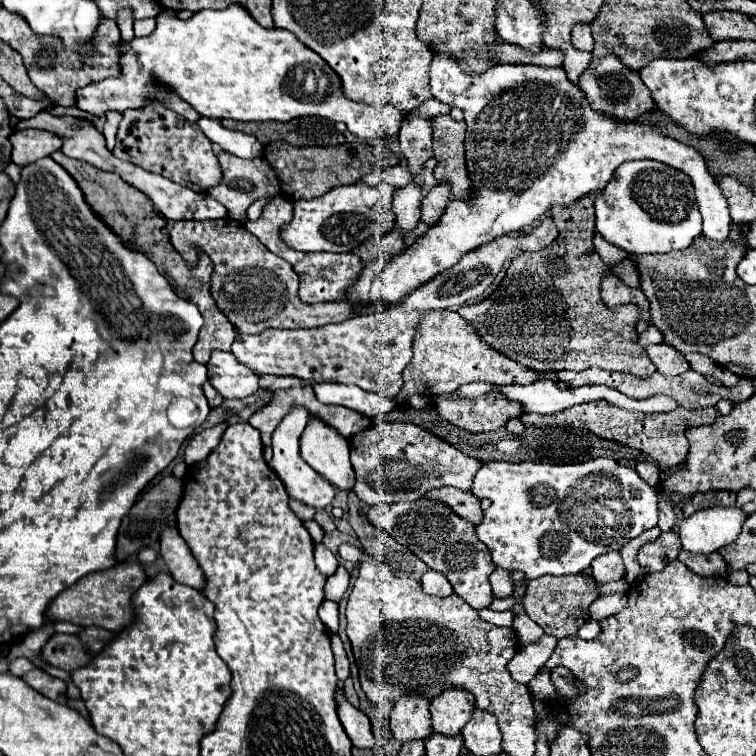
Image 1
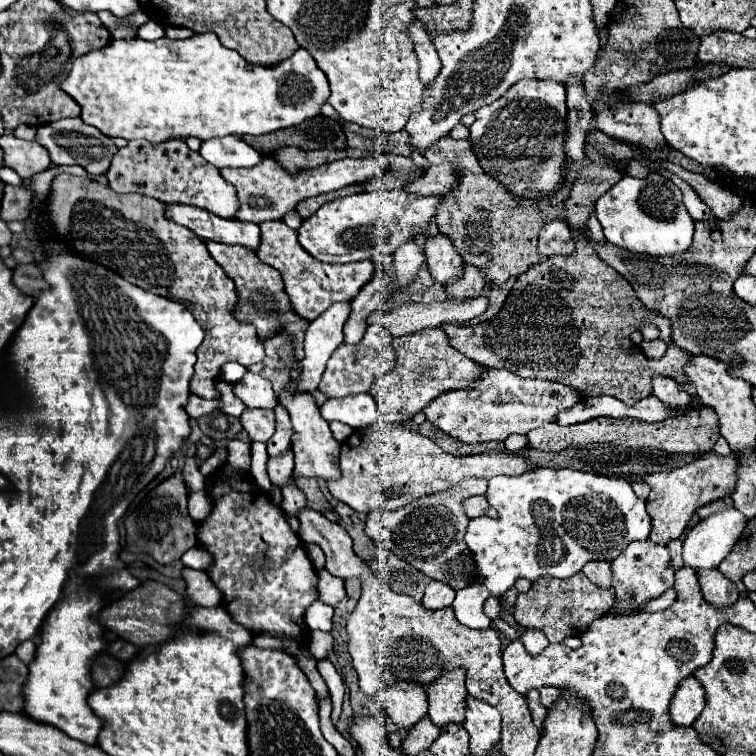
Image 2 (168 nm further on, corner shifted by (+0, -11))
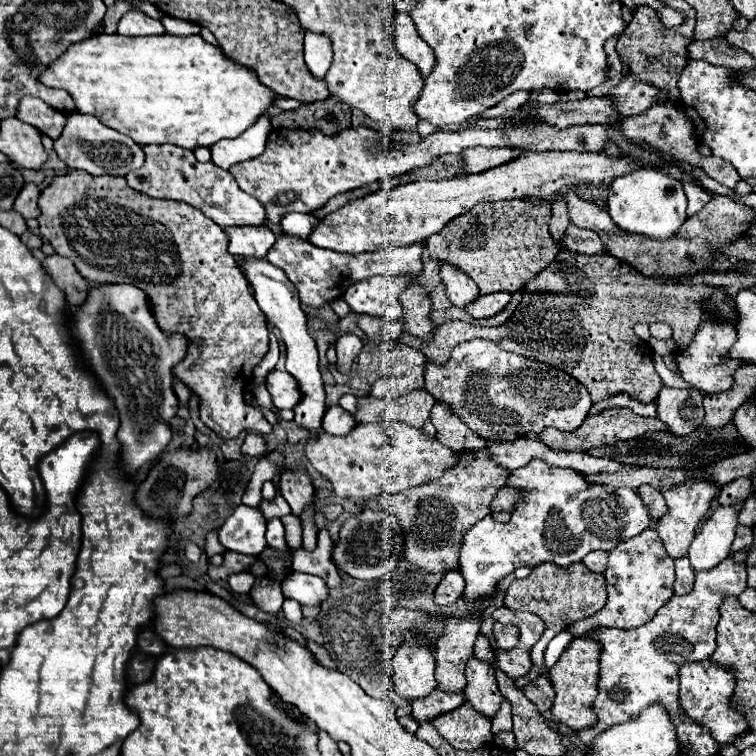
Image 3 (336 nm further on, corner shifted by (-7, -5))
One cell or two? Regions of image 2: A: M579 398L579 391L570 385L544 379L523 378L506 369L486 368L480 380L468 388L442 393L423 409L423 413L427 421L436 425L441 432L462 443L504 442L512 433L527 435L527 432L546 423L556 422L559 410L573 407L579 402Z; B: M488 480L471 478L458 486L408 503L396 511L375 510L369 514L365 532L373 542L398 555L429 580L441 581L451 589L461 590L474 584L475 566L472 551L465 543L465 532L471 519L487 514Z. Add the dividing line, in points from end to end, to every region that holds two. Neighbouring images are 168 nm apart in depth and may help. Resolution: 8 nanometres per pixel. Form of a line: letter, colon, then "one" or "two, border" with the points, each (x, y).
A: one
B: two, border (485, 496), (471, 495), (461, 502), (464, 514), (470, 519)

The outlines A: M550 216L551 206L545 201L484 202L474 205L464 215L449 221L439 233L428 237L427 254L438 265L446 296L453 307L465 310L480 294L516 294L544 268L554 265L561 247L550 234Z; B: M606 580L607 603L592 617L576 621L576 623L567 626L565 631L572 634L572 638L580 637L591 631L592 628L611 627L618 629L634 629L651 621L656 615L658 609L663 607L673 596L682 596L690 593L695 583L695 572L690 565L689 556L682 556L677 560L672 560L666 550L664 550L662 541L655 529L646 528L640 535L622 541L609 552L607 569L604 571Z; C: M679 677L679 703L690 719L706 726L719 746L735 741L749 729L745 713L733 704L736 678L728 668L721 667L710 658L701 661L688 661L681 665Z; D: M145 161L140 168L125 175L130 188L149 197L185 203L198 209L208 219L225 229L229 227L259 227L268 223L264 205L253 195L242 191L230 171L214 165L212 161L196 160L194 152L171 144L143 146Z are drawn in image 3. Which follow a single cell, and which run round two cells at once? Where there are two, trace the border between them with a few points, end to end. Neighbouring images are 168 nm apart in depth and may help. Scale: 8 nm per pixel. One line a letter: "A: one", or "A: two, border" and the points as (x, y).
A: two, border (438, 268), (444, 263), (454, 265), (475, 283), (481, 293)
B: two, border (675, 560), (672, 583), (672, 591), (675, 595)
C: one
D: one

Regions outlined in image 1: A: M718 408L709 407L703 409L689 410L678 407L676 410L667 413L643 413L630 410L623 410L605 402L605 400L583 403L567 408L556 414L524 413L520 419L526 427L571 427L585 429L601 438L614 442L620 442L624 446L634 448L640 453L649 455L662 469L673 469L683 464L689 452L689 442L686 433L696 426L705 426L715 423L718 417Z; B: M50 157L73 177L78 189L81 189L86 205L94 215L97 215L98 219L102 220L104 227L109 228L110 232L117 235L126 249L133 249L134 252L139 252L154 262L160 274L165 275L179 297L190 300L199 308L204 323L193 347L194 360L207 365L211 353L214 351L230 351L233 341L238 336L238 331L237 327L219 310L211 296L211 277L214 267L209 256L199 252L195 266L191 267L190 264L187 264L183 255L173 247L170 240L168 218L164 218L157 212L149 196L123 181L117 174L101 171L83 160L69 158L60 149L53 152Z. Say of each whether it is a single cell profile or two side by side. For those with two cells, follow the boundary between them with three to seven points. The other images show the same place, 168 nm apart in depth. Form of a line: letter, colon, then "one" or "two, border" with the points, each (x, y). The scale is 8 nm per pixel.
A: one
B: one

